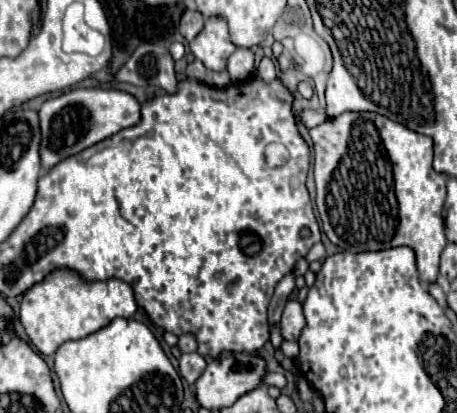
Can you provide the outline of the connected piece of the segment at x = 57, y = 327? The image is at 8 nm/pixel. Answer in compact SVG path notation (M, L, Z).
M58 269L52 271L42 283L36 283L28 293L24 293L20 321L32 345L42 355L54 355L62 343L88 337L90 333L106 327L116 317L132 319L136 309L138 305L134 299L134 289L128 283L120 279L84 283L74 271Z

